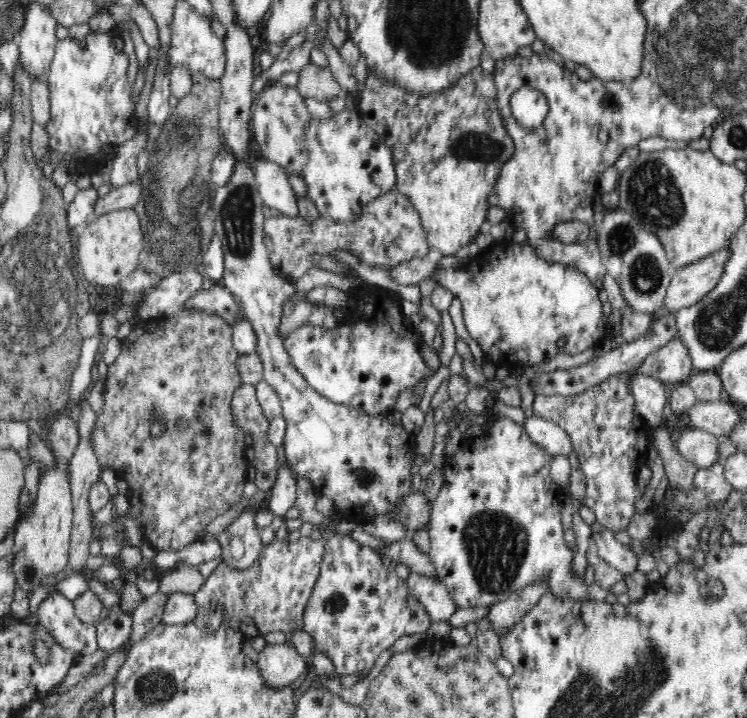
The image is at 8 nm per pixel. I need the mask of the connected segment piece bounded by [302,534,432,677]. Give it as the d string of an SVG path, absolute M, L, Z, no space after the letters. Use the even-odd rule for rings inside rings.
M351 534L328 538L325 548L318 580L304 608L302 630L314 641L311 657L324 652L332 660L335 676L354 672L364 676L382 651L390 648L401 636L426 632L432 620L425 608L412 596L405 580L396 575L394 568L384 566L383 558L374 549L362 546L352 539Z

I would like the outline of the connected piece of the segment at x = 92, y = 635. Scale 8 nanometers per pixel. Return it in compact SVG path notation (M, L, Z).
M58 589L47 594L36 613L48 639L72 649L76 656L92 654L99 647L96 625L84 625L76 616L73 601Z

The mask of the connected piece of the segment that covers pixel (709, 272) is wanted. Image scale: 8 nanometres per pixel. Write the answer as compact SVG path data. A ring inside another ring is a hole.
M728 244L689 265L673 272L671 284L665 294L663 311L674 313L694 306L706 297L720 281L726 260L730 258Z

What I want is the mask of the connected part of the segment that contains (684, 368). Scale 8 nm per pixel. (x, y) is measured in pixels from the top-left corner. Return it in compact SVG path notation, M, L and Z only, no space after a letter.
M680 338L671 339L668 344L646 356L640 368L634 371L654 377L669 386L686 382L696 372L688 352Z

